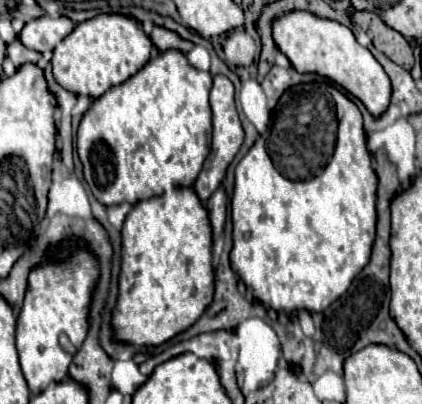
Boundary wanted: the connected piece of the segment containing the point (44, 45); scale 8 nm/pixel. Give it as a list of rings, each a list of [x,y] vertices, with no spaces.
[[[41,16],[25,22],[19,40],[31,50],[45,52],[53,50],[65,38],[65,34],[71,32],[71,28],[75,28],[75,24],[67,16]]]

